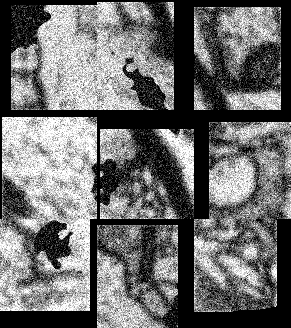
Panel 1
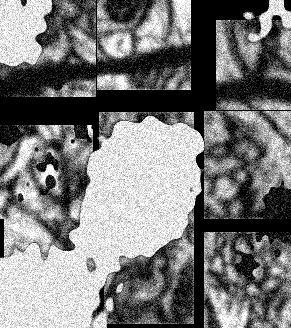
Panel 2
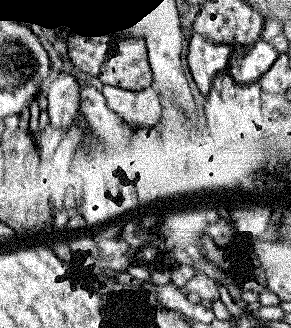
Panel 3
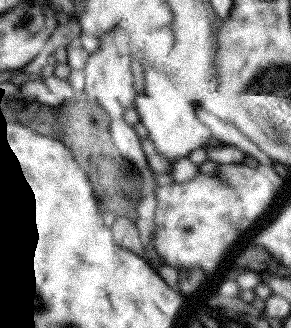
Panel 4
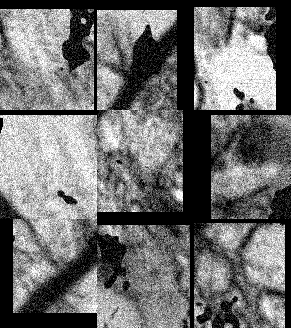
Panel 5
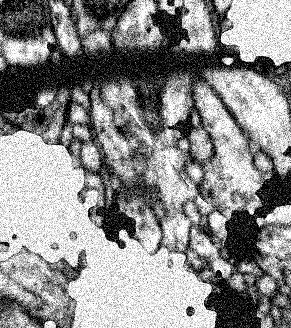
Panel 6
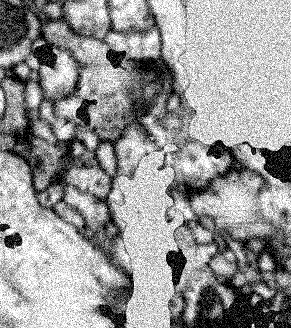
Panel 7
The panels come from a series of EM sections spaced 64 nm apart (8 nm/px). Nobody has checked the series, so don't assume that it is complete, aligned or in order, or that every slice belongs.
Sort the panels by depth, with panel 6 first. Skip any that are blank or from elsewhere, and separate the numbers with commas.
6, 2, 7, 1, 3, 5, 4

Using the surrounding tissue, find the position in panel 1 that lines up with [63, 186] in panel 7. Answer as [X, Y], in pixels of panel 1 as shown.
[149, 277]

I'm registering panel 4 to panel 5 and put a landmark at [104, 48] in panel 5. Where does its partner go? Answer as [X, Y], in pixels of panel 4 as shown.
[127, 231]

